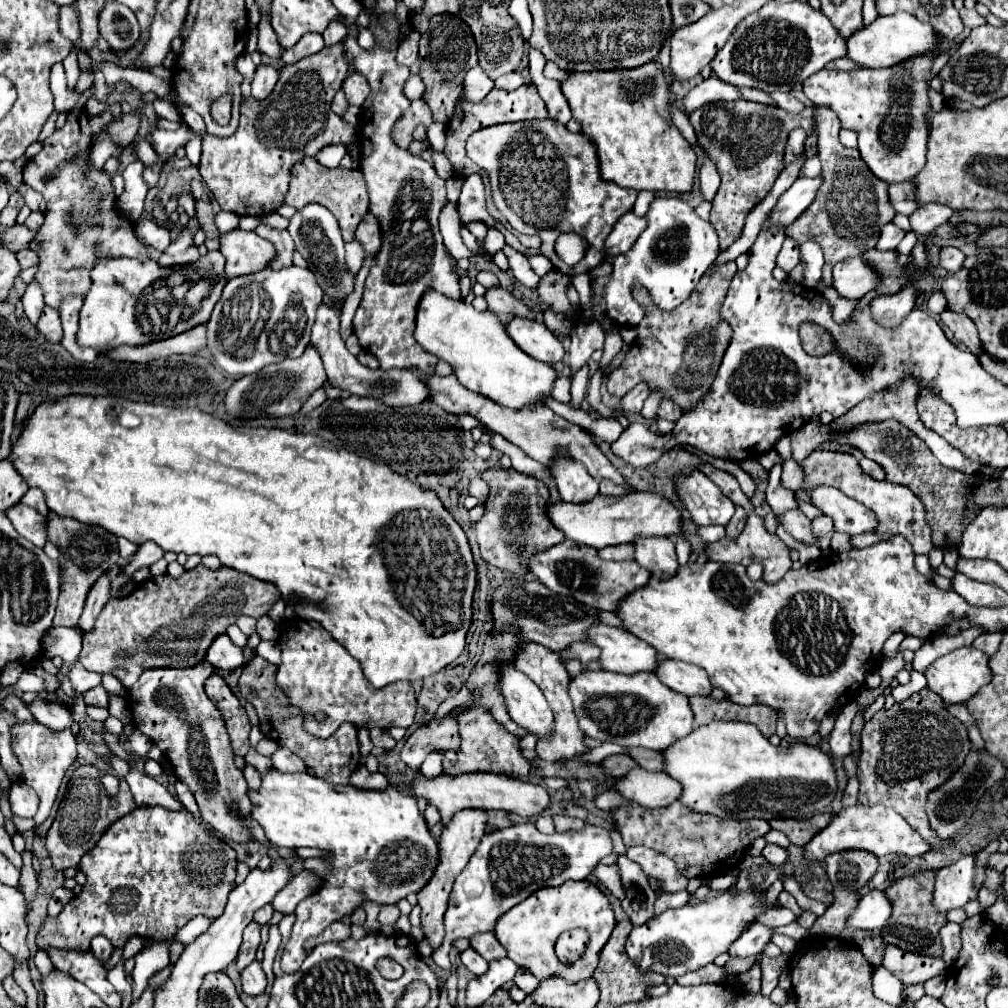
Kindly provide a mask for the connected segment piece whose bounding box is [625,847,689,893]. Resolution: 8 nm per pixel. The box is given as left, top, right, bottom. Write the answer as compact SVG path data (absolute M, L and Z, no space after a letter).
M629 847L625 855L627 859L639 863L647 877L657 881L657 893L675 893L687 889L689 879L679 875L675 861L671 861L667 855L649 847Z

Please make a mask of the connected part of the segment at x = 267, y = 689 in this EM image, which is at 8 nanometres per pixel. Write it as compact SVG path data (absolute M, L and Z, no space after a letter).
M255 655L247 667L243 669L243 675L239 679L239 689L243 693L243 697L257 709L257 715L261 719L261 731L279 741L283 747L287 747L289 751L293 751L295 755L299 755L309 769L325 779L331 785L347 785L349 783L349 775L357 769L359 765L359 749L357 749L357 729L351 723L343 723L331 737L327 739L317 739L313 735L309 735L303 729L303 713L295 707L291 707L285 699L285 695L281 693L281 689L275 685L275 673L277 673L277 665L265 661L261 655Z

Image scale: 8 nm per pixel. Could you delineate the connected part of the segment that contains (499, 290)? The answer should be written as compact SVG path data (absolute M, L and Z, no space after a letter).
M491 287L485 293L485 299L489 303L489 311L491 313L509 313L509 315L517 315L517 317L527 317L533 319L535 313L533 309L529 309L521 299L515 299L509 291L505 291L503 287Z

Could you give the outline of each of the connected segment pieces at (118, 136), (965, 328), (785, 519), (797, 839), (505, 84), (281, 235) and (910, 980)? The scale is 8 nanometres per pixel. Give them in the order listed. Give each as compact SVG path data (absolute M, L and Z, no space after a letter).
M133 111L133 113L123 115L121 121L111 121L107 127L109 127L109 133L115 143L131 145L129 139L133 139L137 135L139 125L141 125L141 111Z
M945 309L941 313L941 321L953 331L955 339L959 339L963 345L967 345L967 349L971 353L975 353L975 355L983 353L983 347L979 345L979 331L975 331L975 323L971 323L971 319L967 319L967 315Z
M789 509L783 515L777 517L781 521L781 525L785 527L785 531L795 537L801 543L813 545L817 541L817 537L811 533L811 519L805 517L805 513L801 509Z
M829 813L815 815L811 819L771 819L771 827L783 831L791 843L803 847L805 843L811 841L813 835L817 835L827 823L831 821Z
M517 71L505 75L505 77L499 77L495 79L495 89L505 89L505 91L515 91L519 85L523 85L523 79Z
M261 223L255 231L257 231L261 237L269 239L269 241L275 245L275 249L277 249L275 259L269 263L269 267L271 267L271 269L283 269L283 267L291 265L291 257L293 257L295 245L293 245L293 239L291 239L291 235L289 235L287 231L271 229L271 227L263 225L263 223Z
M887 945L883 967L889 969L895 977L903 981L903 985L925 983L947 970L942 957L928 957L925 955L911 955L911 951L903 951L901 947Z

